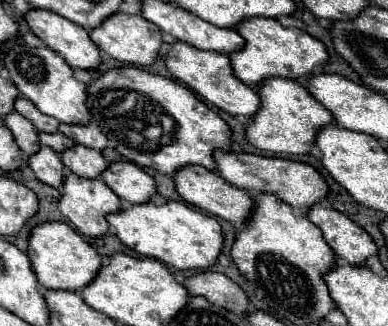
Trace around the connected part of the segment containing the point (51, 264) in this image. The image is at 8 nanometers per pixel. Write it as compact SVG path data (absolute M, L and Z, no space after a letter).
M44 221L30 229L28 257L32 263L32 271L36 273L38 283L44 289L80 291L94 279L102 265L100 255L70 225L60 221Z

